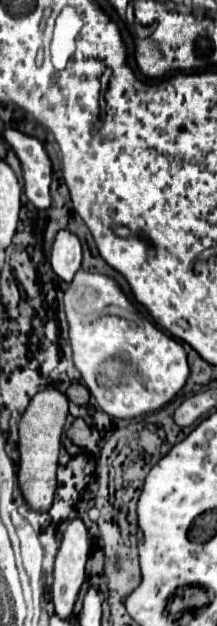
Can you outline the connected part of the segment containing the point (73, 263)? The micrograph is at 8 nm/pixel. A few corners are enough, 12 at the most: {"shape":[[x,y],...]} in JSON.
{"shape":[[58,231],[50,263],[60,279],[72,281],[82,263],[74,233]]}

